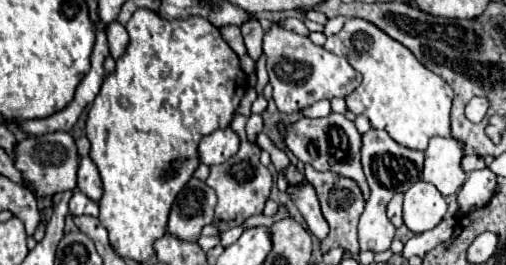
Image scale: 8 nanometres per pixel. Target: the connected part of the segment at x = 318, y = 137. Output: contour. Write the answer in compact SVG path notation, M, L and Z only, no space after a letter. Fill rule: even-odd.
M331 113L327 117L319 117L319 119L299 119L295 123L277 123L277 131L281 135L281 139L285 141L287 149L303 163L313 165L317 171L335 171L337 175L343 177L351 177L359 183L363 197L367 197L369 187L365 183L365 175L361 169L361 161L359 161L359 147L361 147L361 133L355 129L353 121L345 119L345 115L339 113Z

